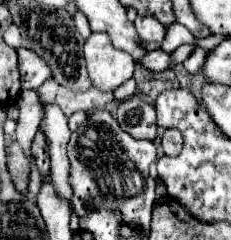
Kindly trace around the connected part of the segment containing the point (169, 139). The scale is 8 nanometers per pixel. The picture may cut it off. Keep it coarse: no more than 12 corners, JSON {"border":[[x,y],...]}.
{"border":[[167,129],[161,139],[166,156],[177,156],[183,148],[183,136]]}

